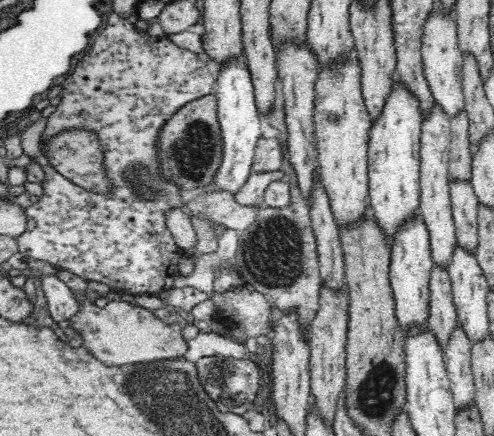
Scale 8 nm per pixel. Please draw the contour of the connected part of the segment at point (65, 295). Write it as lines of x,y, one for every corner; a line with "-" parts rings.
56,275
41,276
41,286
46,297
50,318
57,325
68,321
78,310
78,303
74,302
72,290

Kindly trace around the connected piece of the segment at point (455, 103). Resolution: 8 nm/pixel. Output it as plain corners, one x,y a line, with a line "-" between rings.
438,10
426,23
422,39
421,55
423,58
423,75
426,77
430,92
438,110
446,115
447,122
452,123
461,112
465,112
465,95
462,88
463,58
456,47
454,15
448,20
438,18

